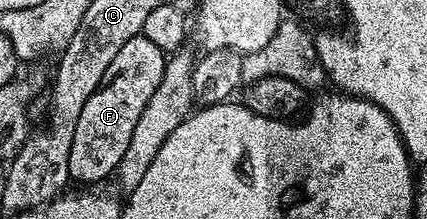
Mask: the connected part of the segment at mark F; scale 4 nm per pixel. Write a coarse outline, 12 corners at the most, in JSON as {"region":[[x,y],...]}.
{"region":[[142,33],[82,105],[68,177],[119,168],[166,52]]}

